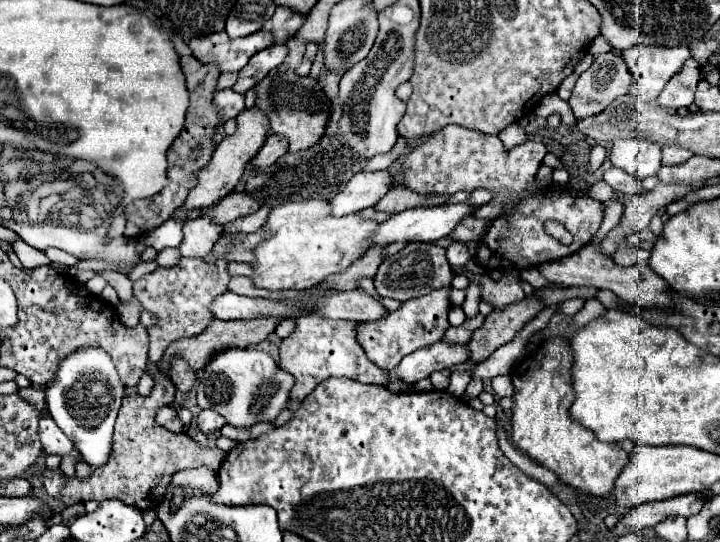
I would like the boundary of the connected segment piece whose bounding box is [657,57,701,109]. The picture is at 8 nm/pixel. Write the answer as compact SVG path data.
M691 57L683 65L683 71L665 85L665 89L657 97L657 103L667 109L689 107L693 103L693 95L695 95L695 87L699 79L701 79L701 65L697 59Z

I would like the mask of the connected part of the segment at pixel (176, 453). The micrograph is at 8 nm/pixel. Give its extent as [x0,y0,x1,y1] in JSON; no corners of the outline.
[45,373,225,509]

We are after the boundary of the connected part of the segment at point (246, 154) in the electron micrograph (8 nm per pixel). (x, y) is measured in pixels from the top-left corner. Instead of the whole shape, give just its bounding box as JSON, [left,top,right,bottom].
[171,107,269,219]

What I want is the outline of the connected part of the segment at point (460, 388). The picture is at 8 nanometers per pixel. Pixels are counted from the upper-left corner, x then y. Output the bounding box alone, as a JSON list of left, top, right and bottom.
[447,371,471,397]

